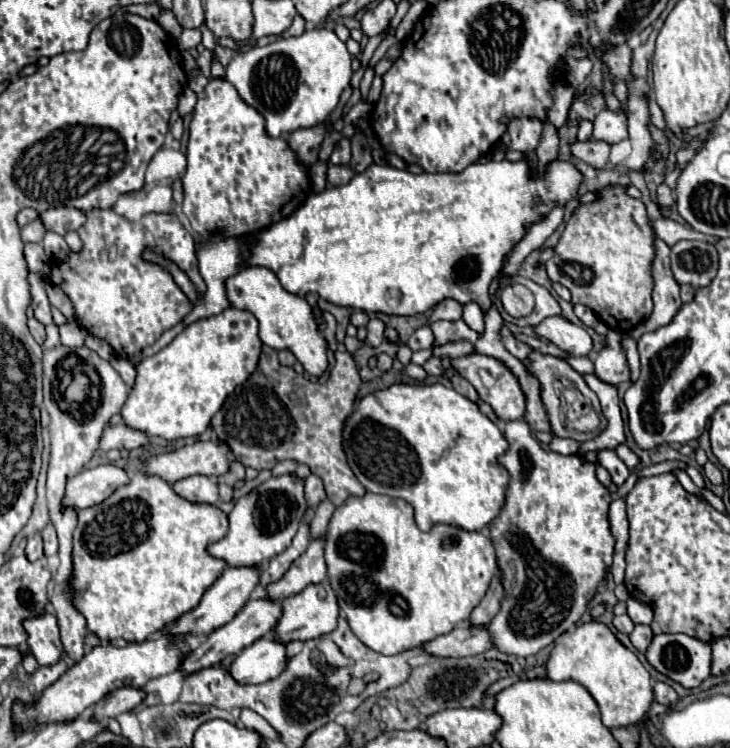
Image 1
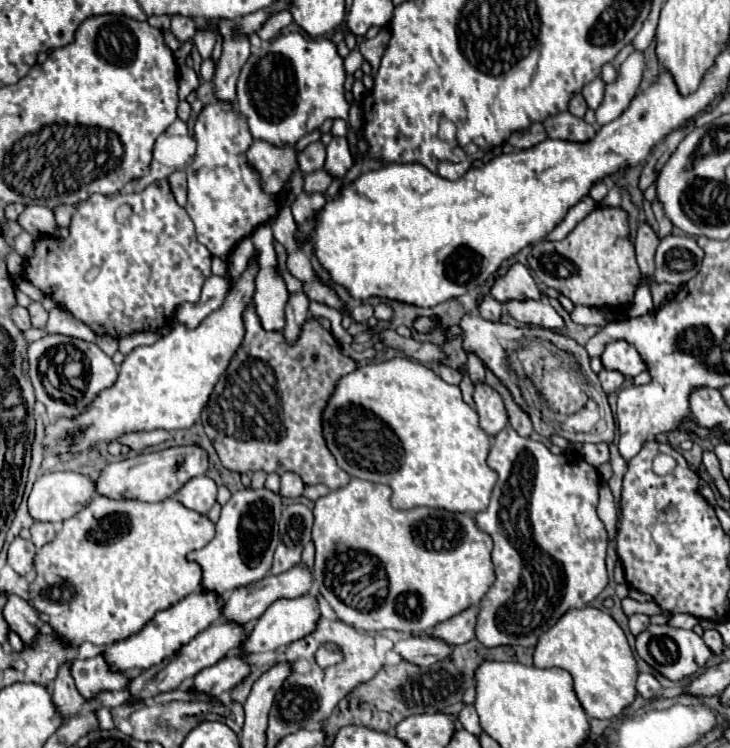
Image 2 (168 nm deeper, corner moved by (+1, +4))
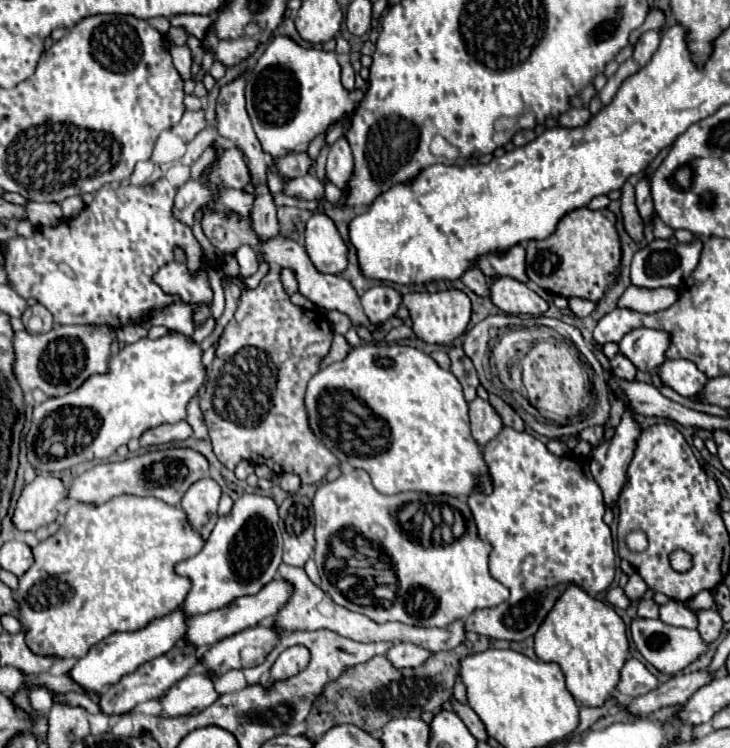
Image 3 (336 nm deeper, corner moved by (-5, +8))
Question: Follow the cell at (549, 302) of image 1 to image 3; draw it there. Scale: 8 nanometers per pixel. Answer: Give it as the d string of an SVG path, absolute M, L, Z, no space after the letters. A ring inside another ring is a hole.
M518 244L516 248L510 248L504 256L484 256L484 260L480 260L478 268L488 276L488 278L500 278L500 276L508 276L520 282L528 282L528 274L526 274L526 250L522 244Z

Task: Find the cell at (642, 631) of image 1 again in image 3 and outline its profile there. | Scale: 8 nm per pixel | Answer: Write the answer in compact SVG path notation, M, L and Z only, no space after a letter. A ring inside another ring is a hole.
M640 600L638 618L658 618L658 604L654 600Z

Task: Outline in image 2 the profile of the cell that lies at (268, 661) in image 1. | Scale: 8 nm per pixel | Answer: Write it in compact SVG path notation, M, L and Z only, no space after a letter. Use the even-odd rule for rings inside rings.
M236 652L234 656L222 658L218 664L200 670L194 676L192 688L210 698L220 698L220 694L230 692L248 674L250 674L250 664L246 664L244 656Z

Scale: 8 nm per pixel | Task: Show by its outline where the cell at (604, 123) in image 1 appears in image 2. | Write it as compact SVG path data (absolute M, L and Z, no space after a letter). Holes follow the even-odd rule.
M632 52L618 68L616 80L612 84L606 84L604 88L604 100L596 110L596 122L600 126L612 122L630 106L632 98L640 88L642 72L644 72L644 54Z

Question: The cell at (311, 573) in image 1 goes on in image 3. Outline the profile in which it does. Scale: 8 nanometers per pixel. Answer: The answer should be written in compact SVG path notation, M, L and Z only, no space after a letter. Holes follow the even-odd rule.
M276 578L268 584L264 584L264 588L256 594L256 596L242 596L240 600L234 600L232 604L220 608L220 610L212 610L208 612L208 616L192 616L188 620L188 642L202 648L202 646L210 646L226 636L232 636L244 628L252 628L256 624L260 624L264 618L272 618L280 612L280 608L286 606L286 602L292 598L294 586L288 580Z

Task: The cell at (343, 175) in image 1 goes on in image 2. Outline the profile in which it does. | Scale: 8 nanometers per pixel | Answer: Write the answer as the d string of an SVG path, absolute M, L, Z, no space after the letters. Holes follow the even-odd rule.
M318 170L318 172L312 172L312 174L306 174L304 178L304 192L308 194L316 194L316 192L324 192L328 186L330 186L332 178L326 170Z

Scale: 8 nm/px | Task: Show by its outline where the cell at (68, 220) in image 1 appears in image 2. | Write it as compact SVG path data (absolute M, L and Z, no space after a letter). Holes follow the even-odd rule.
M26 206L26 210L16 220L26 232L30 232L34 238L42 236L54 236L56 232L56 220L50 208L46 206Z

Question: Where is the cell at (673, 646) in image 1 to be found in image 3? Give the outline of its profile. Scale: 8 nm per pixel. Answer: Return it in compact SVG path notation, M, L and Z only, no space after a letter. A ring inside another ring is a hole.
M634 618L632 626L632 640L636 644L636 648L640 650L640 654L660 672L664 674L678 674L682 672L688 664L692 664L694 660L698 660L702 654L708 652L708 644L702 640L698 630L688 630L688 628L678 628L678 626L670 626L662 620L640 620Z

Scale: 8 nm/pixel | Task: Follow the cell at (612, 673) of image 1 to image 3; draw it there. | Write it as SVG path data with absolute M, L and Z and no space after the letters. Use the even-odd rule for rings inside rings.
M570 586L534 636L534 650L542 662L560 664L570 694L582 706L602 706L620 682L620 672L630 656L626 626L610 604Z

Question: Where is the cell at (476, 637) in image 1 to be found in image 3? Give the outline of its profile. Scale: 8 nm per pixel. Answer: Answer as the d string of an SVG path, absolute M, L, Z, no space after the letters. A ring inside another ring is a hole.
M396 642L388 650L388 660L392 660L392 664L396 664L396 668L414 668L414 666L420 666L430 656L432 656L430 650L426 650L422 646L414 646L410 642Z

